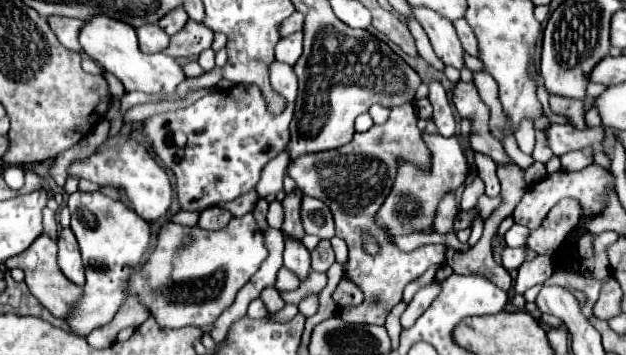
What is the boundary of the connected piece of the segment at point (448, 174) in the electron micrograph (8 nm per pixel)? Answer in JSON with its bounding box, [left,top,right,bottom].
[375,131,467,235]

